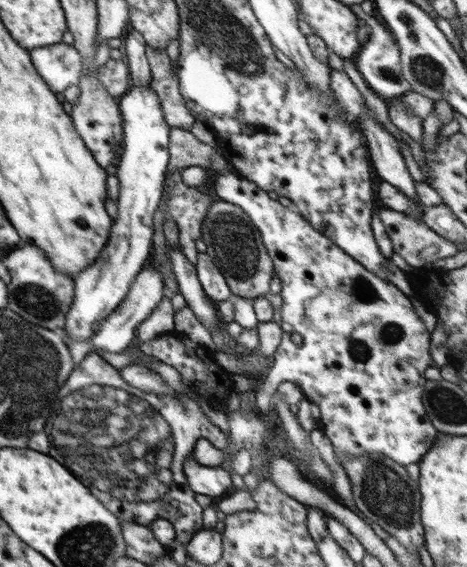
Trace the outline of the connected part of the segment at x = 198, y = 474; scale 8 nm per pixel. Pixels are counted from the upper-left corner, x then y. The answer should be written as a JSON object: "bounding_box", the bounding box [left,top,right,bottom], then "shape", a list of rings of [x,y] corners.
{"bounding_box":[183,451,233,497],"shape":[[[193,451],[187,455],[183,465],[184,476],[194,493],[202,493],[208,497],[218,497],[233,490],[231,476],[220,466],[207,467],[196,463]]]}

